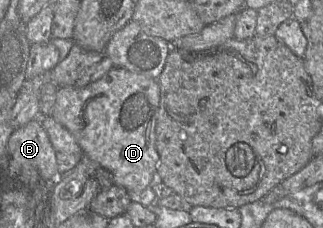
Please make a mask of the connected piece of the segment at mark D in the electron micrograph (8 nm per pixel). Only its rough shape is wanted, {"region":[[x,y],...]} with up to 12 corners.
{"region":[[112,68],[50,116],[114,185],[157,179],[157,79]]}

